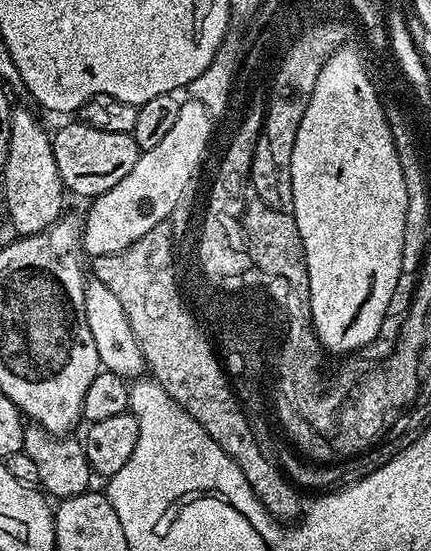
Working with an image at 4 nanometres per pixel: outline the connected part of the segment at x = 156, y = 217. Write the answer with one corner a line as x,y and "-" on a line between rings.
183,100
180,112
176,114
176,123
169,129
168,135
164,135
164,140
156,143
156,147
141,150
136,167
132,167
132,171
128,171
116,187
108,187
108,191
89,202
90,210
84,216
82,227
81,247
87,258
124,251
132,247
136,239
144,239
148,231
169,222
187,180
199,172
202,156
208,153
208,145
200,145
198,133
198,101

